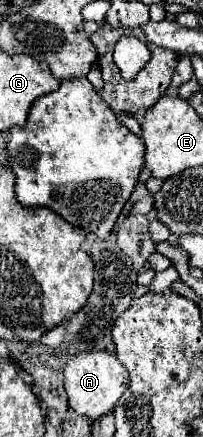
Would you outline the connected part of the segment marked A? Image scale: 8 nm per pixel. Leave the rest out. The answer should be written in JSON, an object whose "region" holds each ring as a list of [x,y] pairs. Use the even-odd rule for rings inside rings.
{"region":[[[89,350],[81,352],[67,360],[65,364],[65,390],[69,396],[69,404],[77,414],[89,416],[91,420],[101,418],[103,414],[111,412],[125,392],[129,384],[129,374],[123,364],[115,358],[115,354],[105,350]]]}

